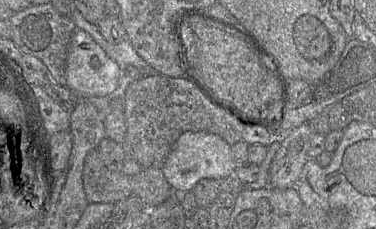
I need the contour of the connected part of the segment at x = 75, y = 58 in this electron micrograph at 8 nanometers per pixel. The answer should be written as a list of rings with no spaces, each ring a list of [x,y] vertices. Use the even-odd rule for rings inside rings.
[[[76,28],[68,46],[65,75],[66,87],[77,97],[112,96],[118,85],[120,68],[87,32]]]

